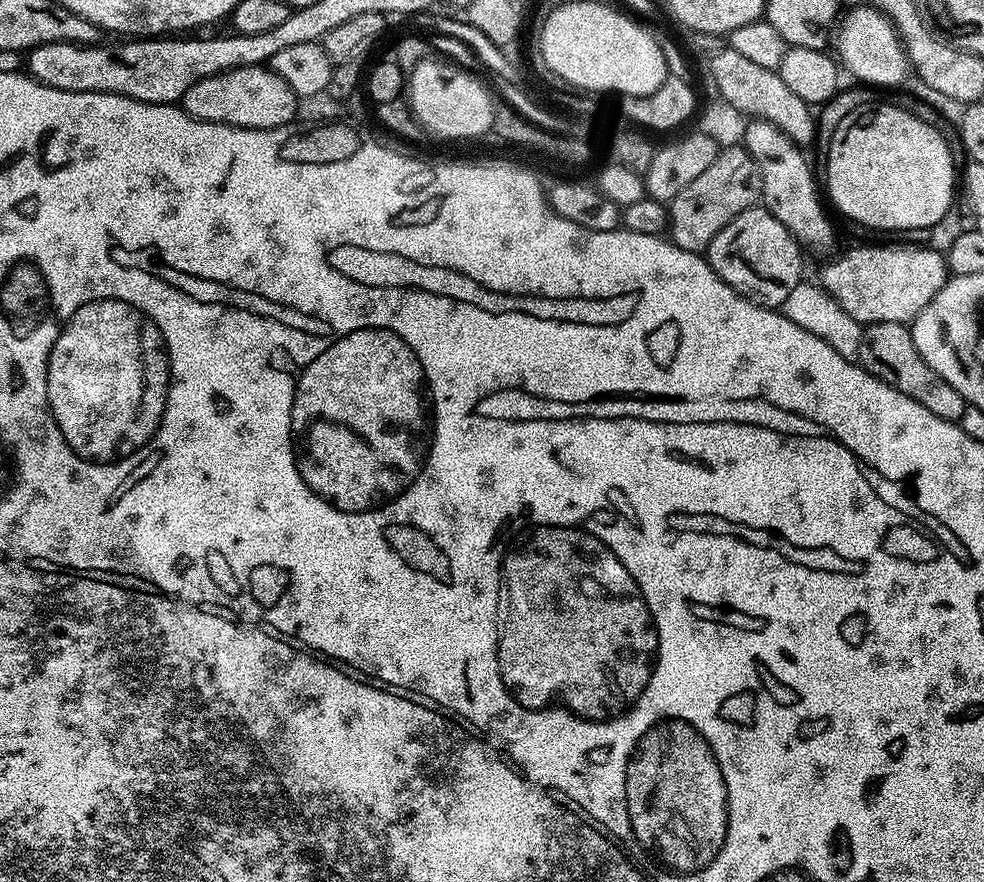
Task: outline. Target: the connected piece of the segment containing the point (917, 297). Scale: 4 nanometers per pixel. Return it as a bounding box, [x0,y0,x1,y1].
[819,244,950,326]

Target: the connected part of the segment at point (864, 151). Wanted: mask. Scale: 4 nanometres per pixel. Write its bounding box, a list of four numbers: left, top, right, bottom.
[826,102,958,232]

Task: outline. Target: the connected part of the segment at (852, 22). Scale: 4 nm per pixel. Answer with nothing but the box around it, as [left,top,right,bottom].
[834,6,910,88]

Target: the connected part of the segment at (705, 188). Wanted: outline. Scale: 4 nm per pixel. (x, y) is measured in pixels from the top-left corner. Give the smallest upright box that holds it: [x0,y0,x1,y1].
[667,146,761,253]

